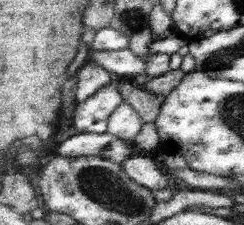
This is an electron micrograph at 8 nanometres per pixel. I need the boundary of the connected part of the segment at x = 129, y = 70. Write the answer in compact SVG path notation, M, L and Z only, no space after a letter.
M128 49L119 51L90 50L88 60L103 67L113 79L134 77L147 71L148 60L138 60Z

